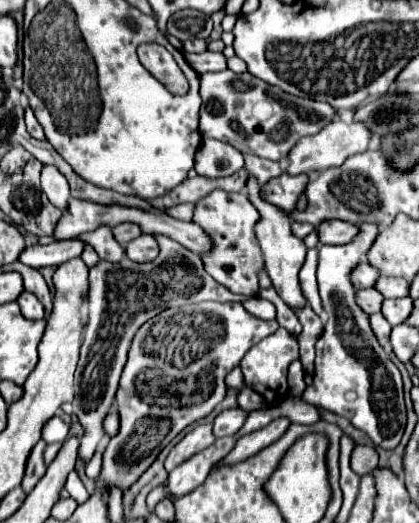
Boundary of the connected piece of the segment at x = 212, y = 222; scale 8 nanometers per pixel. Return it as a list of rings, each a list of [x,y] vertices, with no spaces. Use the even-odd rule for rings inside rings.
[[[214,189],[200,201],[196,201],[194,217],[192,221],[202,227],[202,231],[210,237],[212,247],[204,253],[200,253],[200,259],[206,267],[206,273],[218,279],[220,285],[228,287],[232,293],[258,297],[260,285],[258,285],[258,273],[264,271],[264,259],[262,251],[254,233],[256,223],[260,221],[258,209],[252,205],[246,191],[240,193],[228,193],[224,189]]]

